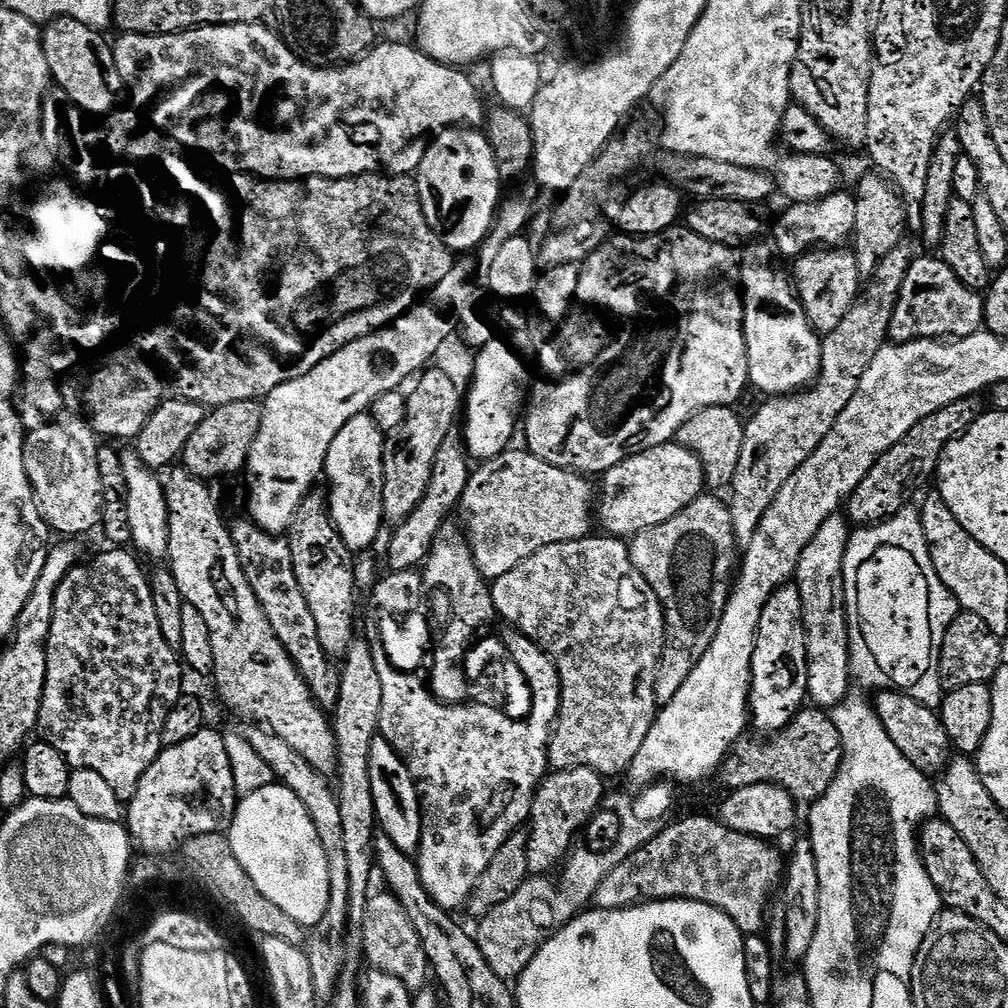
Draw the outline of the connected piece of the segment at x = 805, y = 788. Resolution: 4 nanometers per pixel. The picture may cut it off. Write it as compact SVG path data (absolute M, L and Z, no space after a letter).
M812 710L809 716L792 716L787 729L775 733L774 740L776 741L773 742L772 749L765 756L750 755L750 748L744 743L736 751L729 753L720 767L720 778L723 778L726 788L735 790L748 785L777 783L797 802L819 800L829 784L816 784L826 781L816 780L814 776L820 770L836 770L842 746L831 715L824 710Z

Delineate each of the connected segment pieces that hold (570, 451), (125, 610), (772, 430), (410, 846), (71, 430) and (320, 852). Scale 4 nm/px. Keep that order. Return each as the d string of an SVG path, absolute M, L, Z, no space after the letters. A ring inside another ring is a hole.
M672 227L666 229L665 232L668 236L665 236L663 232L658 233L660 240L655 240L653 236L613 235L607 242L595 248L588 255L588 259L583 261L576 291L576 303L568 319L559 325L557 332L560 333L541 350L540 356L538 352L538 362L540 358L540 368L544 371L545 382L538 383L537 381L533 385L528 407L524 412L527 442L525 445L531 453L543 458L548 464L584 474L608 471L614 465L620 464L626 456L675 441L680 428L695 414L709 407L735 405L735 400L743 394L744 388L749 387L748 351L744 341L744 301L741 289L735 283L732 285L728 281L737 275L738 268L728 268L728 264L724 264L724 268L672 268ZM640 303L646 304L642 316L640 316ZM548 440L556 446L554 450L548 448Z
M112 546L108 549L110 549L109 552L98 553L89 564L84 562L72 568L70 574L66 574L66 578L62 578L62 582L54 594L52 621L50 622L48 649L46 650L46 682L40 703L38 736L43 743L54 746L54 750L58 750L58 754L62 754L62 758L66 758L66 762L73 769L85 768L94 770L94 774L102 774L102 778L106 778L107 784L113 788L114 794L118 794L121 802L127 802L134 798L134 794L138 790L138 782L142 782L142 774L146 774L146 770L150 770L152 763L160 757L164 744L163 730L166 726L167 716L182 695L182 689L180 689L182 660L177 649L170 647L166 642L166 638L162 634L162 626L158 626L158 610L154 606L150 576L149 573L144 573L143 566L136 561L137 553L124 546Z
M901 244L890 251L878 264L873 276L865 283L861 296L846 313L842 322L831 333L825 335L820 349L820 372L813 386L797 393L780 397L767 397L756 416L744 427L742 450L735 476L730 485L732 498L728 500L729 512L732 518L737 543L747 544L752 540L761 518L773 504L774 497L779 494L782 486L796 473L810 456L822 444L826 435L836 424L842 411L854 398L866 367L874 360L874 355L887 343L889 324L895 310L899 291L909 269L914 252L907 244Z
M377 738L370 750L370 786L374 794L376 819L378 828L383 835L398 846L398 850L412 854L420 847L422 834L422 818L420 817L421 798L416 793L416 781L413 780L410 770L392 743L383 738Z
M64 414L51 422L41 423L33 427L36 428L33 432L31 429L27 433L24 441L26 474L32 483L40 513L53 533L64 532L60 534L68 538L96 528L101 523L103 510L98 468L101 445L91 423L80 416Z
M279 782L254 790L254 794L237 803L236 815L226 835L234 856L261 894L304 929L312 930L325 923L324 915L334 892L330 882L330 862L315 822L306 806L302 806L298 794Z

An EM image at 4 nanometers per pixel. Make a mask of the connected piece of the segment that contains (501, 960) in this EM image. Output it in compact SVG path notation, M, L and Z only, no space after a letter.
M532 876L524 881L506 902L494 906L479 917L480 925L474 928L476 944L482 950L482 958L505 982L515 982L530 966L530 962L538 954L538 950L551 940L553 936L563 933L566 925L572 923L581 915L582 906L588 901L588 884L584 880L576 880L565 888L555 888L551 879L542 876Z

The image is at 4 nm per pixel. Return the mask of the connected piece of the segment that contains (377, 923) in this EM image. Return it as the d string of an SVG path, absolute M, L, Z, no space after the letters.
M373 891L369 895L362 913L362 919L364 919L364 952L368 955L368 960L372 963L371 967L375 971L394 974L394 978L398 978L398 982L402 982L402 986L406 986L409 992L415 994L429 987L430 984L430 981L428 981L430 965L426 958L426 950L422 946L422 938L418 934L418 930L414 928L414 922L410 922L402 902L398 902L396 896L393 896L391 891L383 891Z

